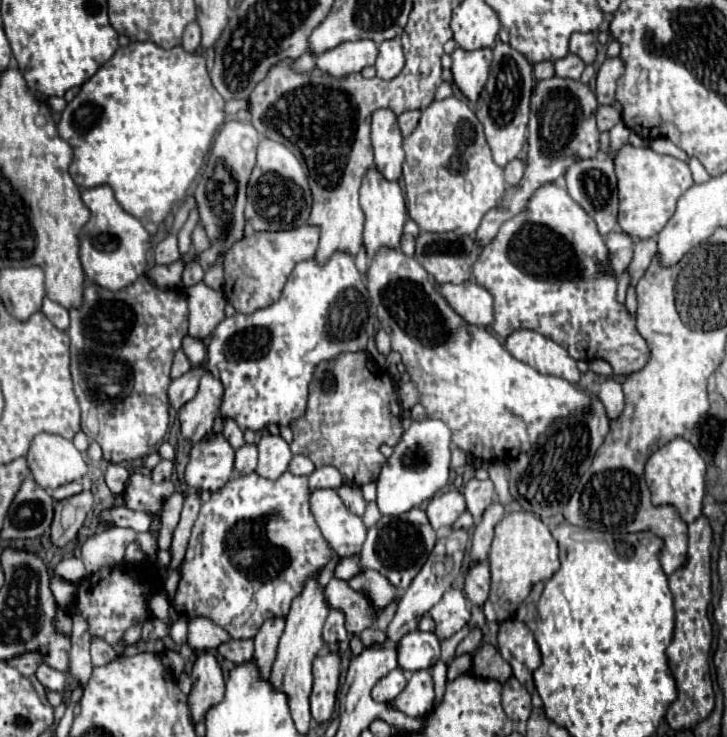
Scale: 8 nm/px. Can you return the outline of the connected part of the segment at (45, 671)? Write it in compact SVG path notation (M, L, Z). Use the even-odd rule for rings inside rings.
M41 665L41 667L37 669L37 679L45 685L45 689L51 689L51 691L59 691L59 693L63 693L63 689L65 689L65 681L67 681L67 675L61 673L61 671L51 669L49 665Z

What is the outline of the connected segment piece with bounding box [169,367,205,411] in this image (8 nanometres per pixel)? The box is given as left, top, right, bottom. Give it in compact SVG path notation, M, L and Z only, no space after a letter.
M201 367L197 369L191 369L189 373L181 375L179 379L175 379L171 385L169 385L169 405L179 411L189 399L193 399L193 395L197 395L199 391L199 377L203 375L205 371Z

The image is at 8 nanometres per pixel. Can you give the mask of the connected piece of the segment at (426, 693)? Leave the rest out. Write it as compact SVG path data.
M415 671L409 679L409 685L401 691L401 695L393 701L397 709L411 717L423 717L433 709L435 701L435 685L431 671Z

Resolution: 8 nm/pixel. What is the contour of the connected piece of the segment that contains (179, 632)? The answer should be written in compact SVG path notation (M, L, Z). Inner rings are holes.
M185 619L175 621L171 631L169 631L169 635L175 641L175 645L185 645L187 643L187 621Z

